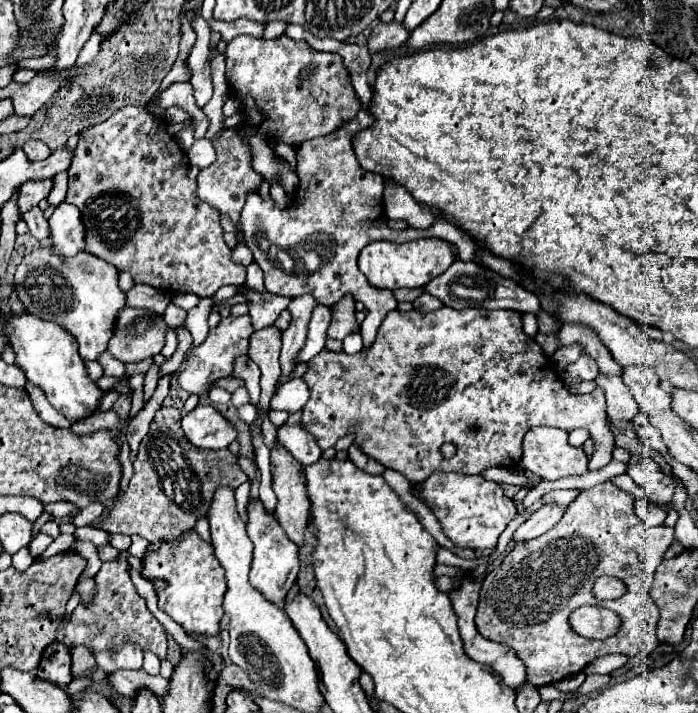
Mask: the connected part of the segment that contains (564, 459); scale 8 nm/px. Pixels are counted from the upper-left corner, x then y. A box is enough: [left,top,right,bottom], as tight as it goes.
[521,428,587,480]

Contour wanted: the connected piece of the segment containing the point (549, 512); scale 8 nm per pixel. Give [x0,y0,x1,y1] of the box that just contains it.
[513,506,565,540]

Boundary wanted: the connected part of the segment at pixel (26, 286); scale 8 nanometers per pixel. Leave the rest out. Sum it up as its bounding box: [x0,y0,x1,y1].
[15,246,125,360]

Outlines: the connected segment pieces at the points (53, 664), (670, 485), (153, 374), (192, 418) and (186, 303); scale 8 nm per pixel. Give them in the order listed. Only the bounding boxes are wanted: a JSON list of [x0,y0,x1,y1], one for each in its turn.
[[37,642,73,684],[627,458,675,504],[145,364,161,402],[183,406,237,450],[173,294,199,310]]

